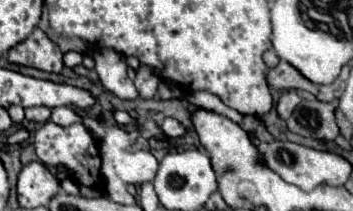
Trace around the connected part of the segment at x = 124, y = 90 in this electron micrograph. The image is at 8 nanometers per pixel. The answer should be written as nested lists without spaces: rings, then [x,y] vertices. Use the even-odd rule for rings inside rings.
[[[103,49],[103,51],[97,51],[93,59],[95,59],[95,71],[99,73],[99,79],[109,93],[121,99],[139,97],[133,81],[129,79],[126,60],[119,53]]]

